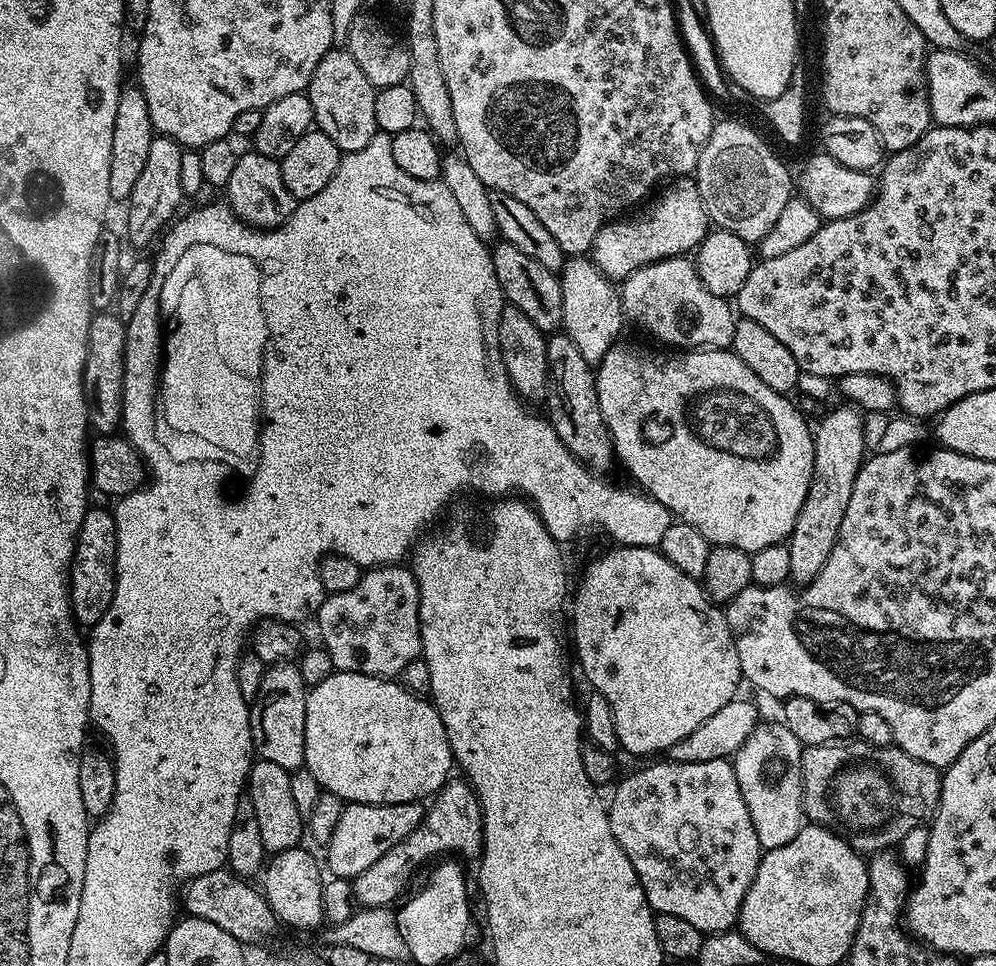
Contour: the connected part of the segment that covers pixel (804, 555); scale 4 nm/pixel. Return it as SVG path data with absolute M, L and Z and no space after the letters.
M843 407L826 413L824 420L814 430L815 466L812 471L810 490L807 491L806 502L803 503L802 510L799 511L794 530L787 543L790 550L791 574L789 579L798 586L803 586L812 581L821 572L822 566L826 564L830 551L836 545L842 520L845 518L846 508L849 505L851 491L854 486L854 478L857 477L858 470L866 458L867 445L865 436L863 436L864 419L862 413L858 408Z

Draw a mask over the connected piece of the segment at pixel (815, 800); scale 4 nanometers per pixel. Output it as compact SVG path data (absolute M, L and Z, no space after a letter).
M859 738L808 746L800 783L804 814L811 823L832 829L858 853L887 852L935 816L941 775L941 769L910 758L901 748L870 746Z

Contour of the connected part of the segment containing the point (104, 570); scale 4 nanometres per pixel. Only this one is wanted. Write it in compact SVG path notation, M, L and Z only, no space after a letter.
M111 507L106 509L89 508L82 518L82 526L78 530L76 549L72 559L72 569L68 572L68 601L72 607L72 619L80 626L97 624L110 610L110 602L114 602L114 586L116 585L116 518Z

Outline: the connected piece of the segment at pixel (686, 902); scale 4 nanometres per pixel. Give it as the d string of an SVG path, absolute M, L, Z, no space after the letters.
M668 760L663 763L652 764L649 768L640 768L637 772L630 773L628 777L625 775L615 785L616 793L613 794L612 800L610 796L606 804L610 830L614 834L614 838L618 838L618 846L622 846L626 858L630 858L630 866L634 866L634 874L638 874L638 882L642 882L642 890L646 894L653 913L675 914L678 918L690 922L690 926L694 926L694 930L705 934L733 931L740 919L746 890L750 890L750 886L754 882L754 874L758 870L762 855L758 834L754 830L754 822L750 822L750 810L746 810L746 798L742 798L742 790L738 790L738 778L728 760L711 760L710 762Z

